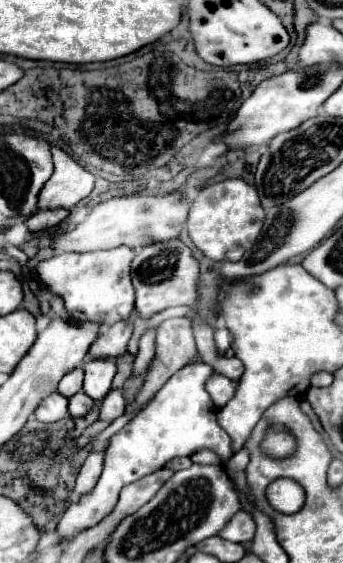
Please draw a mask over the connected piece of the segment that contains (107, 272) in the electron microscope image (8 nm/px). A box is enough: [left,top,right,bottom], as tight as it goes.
[36,248,134,326]

